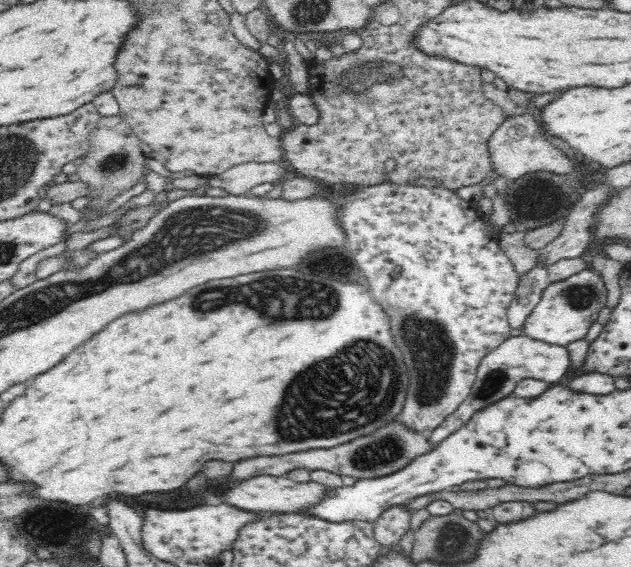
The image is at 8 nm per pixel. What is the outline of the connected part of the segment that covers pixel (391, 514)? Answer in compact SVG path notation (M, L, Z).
M394 506L374 520L374 536L381 546L396 546L410 530L410 514L401 506Z

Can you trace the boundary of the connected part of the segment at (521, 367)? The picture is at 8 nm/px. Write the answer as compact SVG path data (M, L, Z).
M515 333L506 342L502 342L496 350L492 350L480 361L477 368L477 376L475 378L474 386L468 398L458 406L454 414L450 414L446 421L442 422L432 432L427 433L430 444L438 444L450 434L454 434L460 430L464 424L471 420L474 413L513 396L518 382L526 380L526 378L544 381L547 384L556 384L570 368L571 362L565 346L556 346L543 340L528 337L524 334Z

